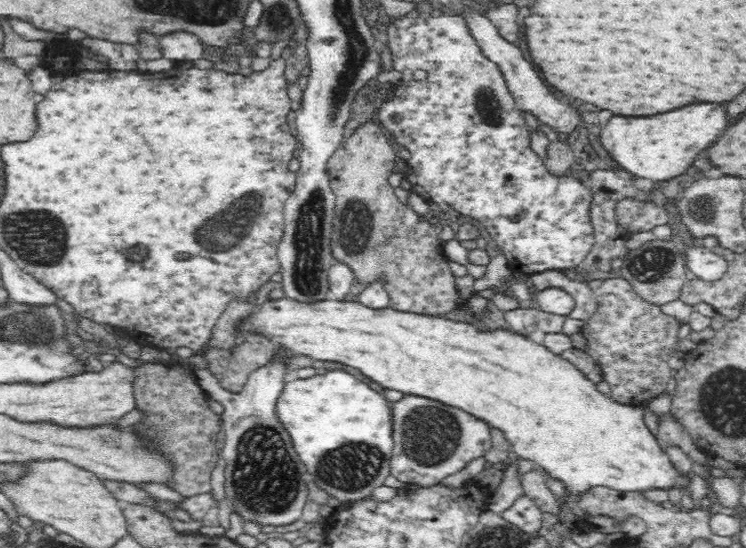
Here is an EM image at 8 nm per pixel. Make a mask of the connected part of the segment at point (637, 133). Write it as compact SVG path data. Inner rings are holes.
M690 104L686 108L664 112L662 116L626 118L612 116L600 130L600 143L620 168L636 175L639 182L668 181L684 174L700 150L708 148L726 128L728 118L722 104Z

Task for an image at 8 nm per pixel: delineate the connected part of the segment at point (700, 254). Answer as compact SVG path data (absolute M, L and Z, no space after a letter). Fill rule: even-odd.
M688 245L684 254L687 267L702 280L718 280L726 272L726 261L721 254L714 255L708 248Z

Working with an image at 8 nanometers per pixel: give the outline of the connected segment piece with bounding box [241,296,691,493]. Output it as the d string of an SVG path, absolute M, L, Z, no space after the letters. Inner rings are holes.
M285 297L280 299L272 299L261 304L259 311L255 310L247 319L243 320L242 334L258 333L265 336L270 341L276 342L292 352L298 354L306 354L314 360L332 360L332 362L340 362L352 368L358 368L364 376L372 378L374 382L378 382L382 388L390 388L390 390L398 390L404 394L418 394L418 397L429 400L438 400L442 404L448 406L456 406L462 408L462 411L482 420L489 427L502 431L502 434L510 441L512 448L518 454L520 459L531 460L535 462L538 468L547 472L552 478L560 479L565 486L571 488L574 493L582 492L583 489L592 487L608 487L616 491L636 491L636 490L652 490L652 489L667 489L671 487L679 487L687 489L691 480L690 476L680 476L675 474L674 467L670 464L668 455L664 452L664 446L660 444L657 437L651 434L649 428L644 423L644 410L642 408L633 407L616 403L610 397L605 396L597 389L597 384L588 380L568 359L564 356L559 356L550 352L544 345L536 343L531 339L527 339L520 333L516 333L511 329L496 329L490 331L478 331L478 327L466 322L463 319L457 319L454 316L433 316L419 315L413 312L402 312L392 310L392 308L366 308L360 302L336 300L327 298L326 300L318 301L318 304L294 304L294 300Z

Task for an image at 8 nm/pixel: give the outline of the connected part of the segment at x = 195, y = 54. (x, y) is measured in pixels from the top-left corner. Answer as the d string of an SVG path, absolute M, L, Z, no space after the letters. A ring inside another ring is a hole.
M174 32L159 38L161 53L168 60L198 60L204 54L200 40L188 32Z

